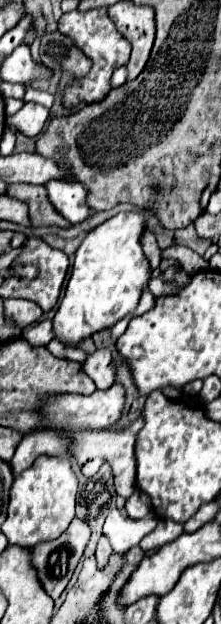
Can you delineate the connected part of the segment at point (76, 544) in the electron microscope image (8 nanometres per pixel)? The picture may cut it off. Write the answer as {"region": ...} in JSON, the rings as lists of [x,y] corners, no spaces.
{"region":[[[73,519],[57,541],[41,543],[31,551],[31,565],[37,571],[41,587],[51,599],[57,599],[67,587],[89,541],[89,535],[91,531],[87,523]]]}

